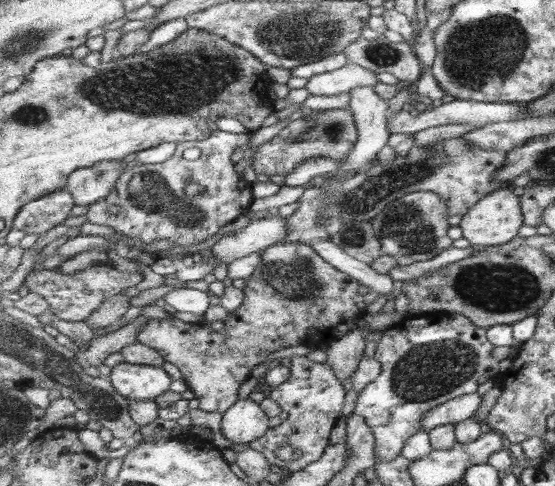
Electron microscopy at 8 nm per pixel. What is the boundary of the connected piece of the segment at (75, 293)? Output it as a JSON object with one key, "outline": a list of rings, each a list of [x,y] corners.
{"outline":[[[110,264],[92,266],[76,274],[63,274],[61,270],[31,270],[25,278],[24,285],[29,292],[39,293],[51,305],[51,311],[63,320],[83,322],[108,299],[117,296],[129,286],[137,286],[143,280],[141,273],[129,273],[112,268]]]}

